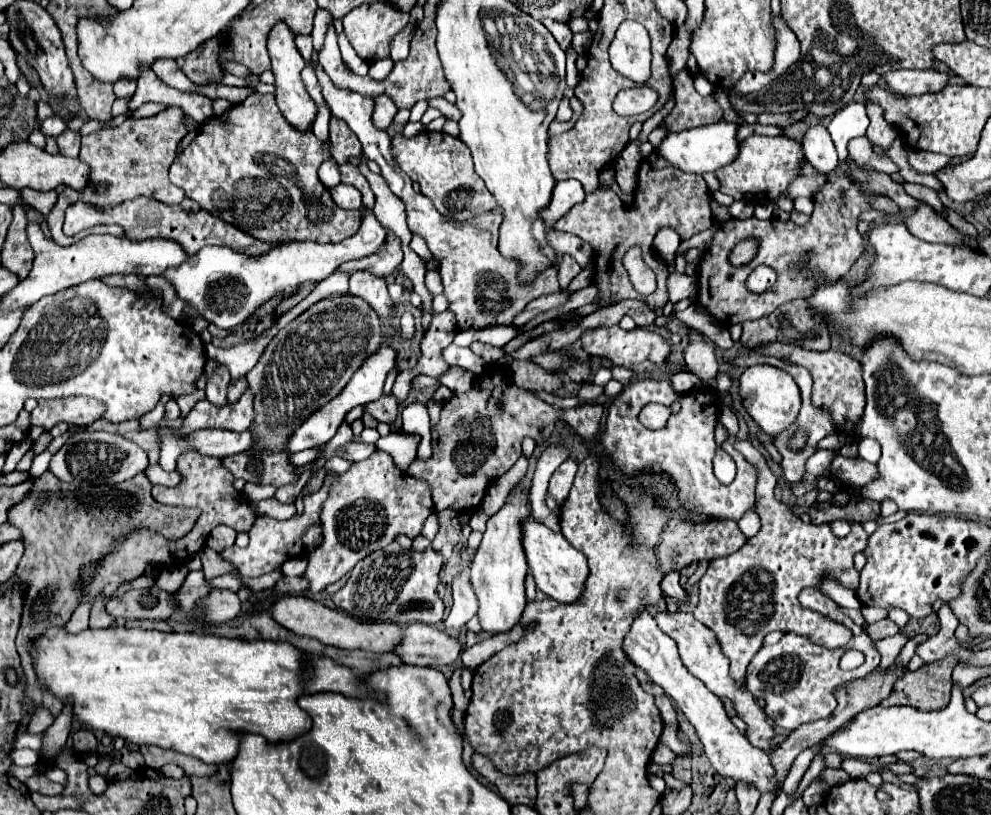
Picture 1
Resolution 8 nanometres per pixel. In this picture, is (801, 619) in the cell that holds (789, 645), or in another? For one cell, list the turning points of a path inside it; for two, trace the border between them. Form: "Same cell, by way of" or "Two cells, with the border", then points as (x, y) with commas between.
Two cells, with the border (785, 633), (793, 632), (799, 635), (806, 635), (810, 638), (812, 643), (816, 643), (817, 645), (831, 649)

